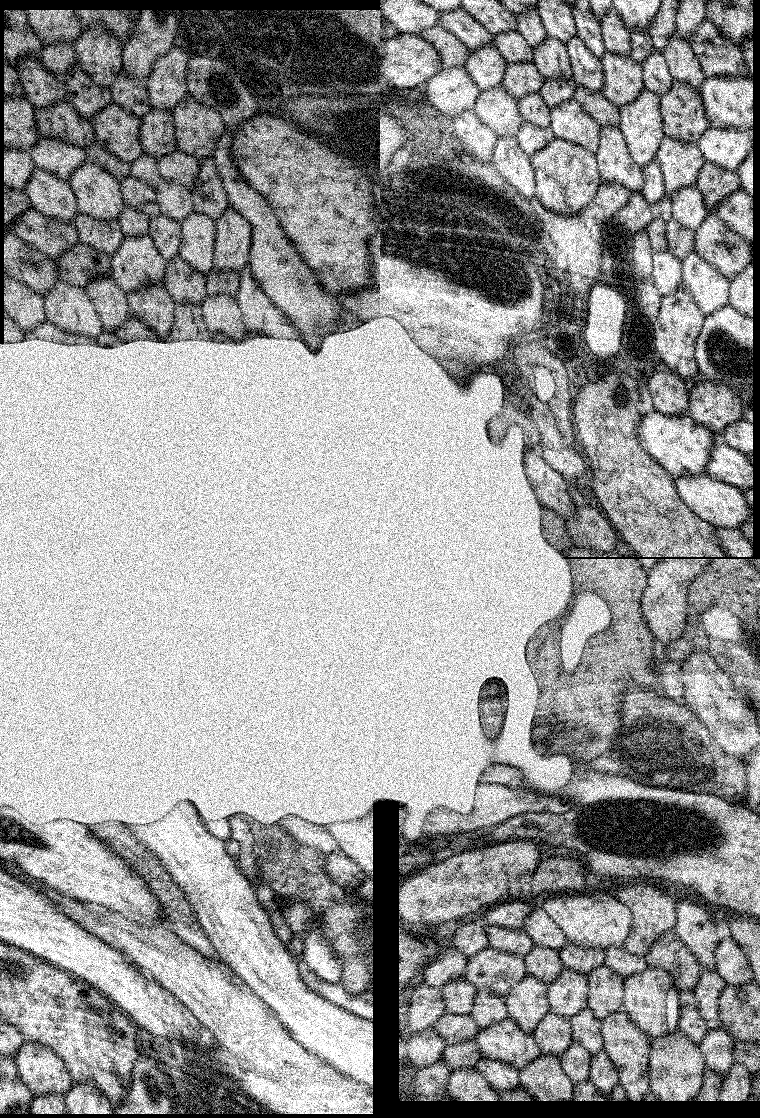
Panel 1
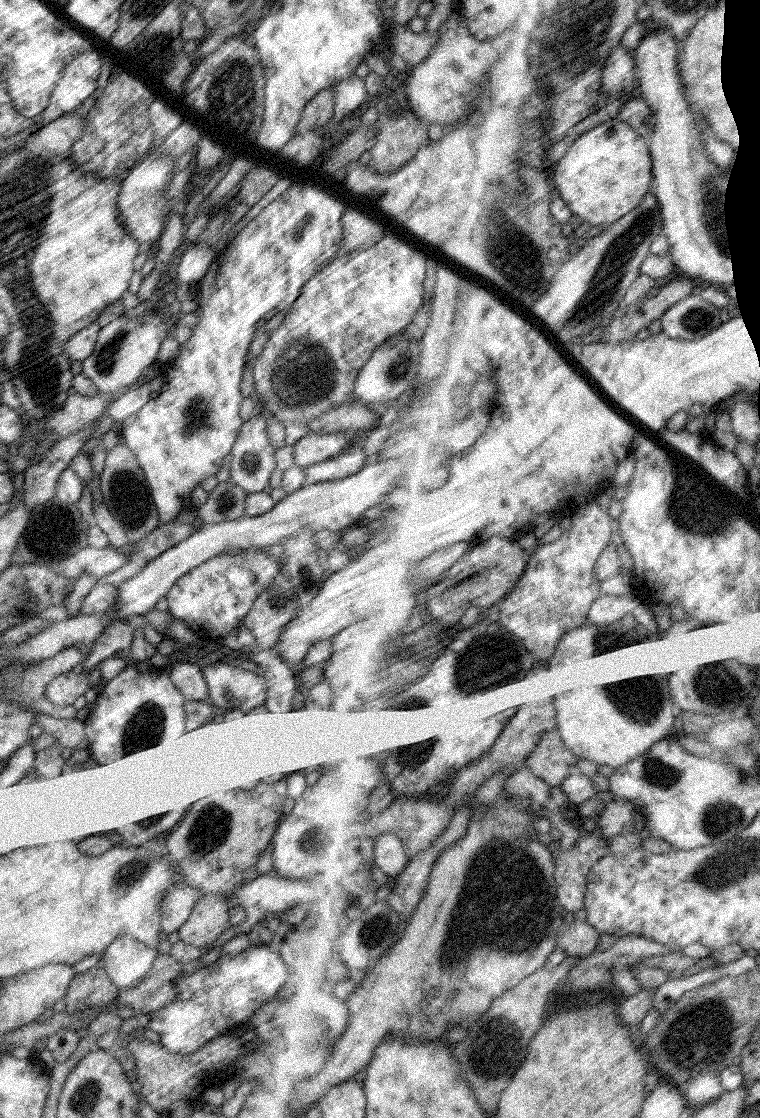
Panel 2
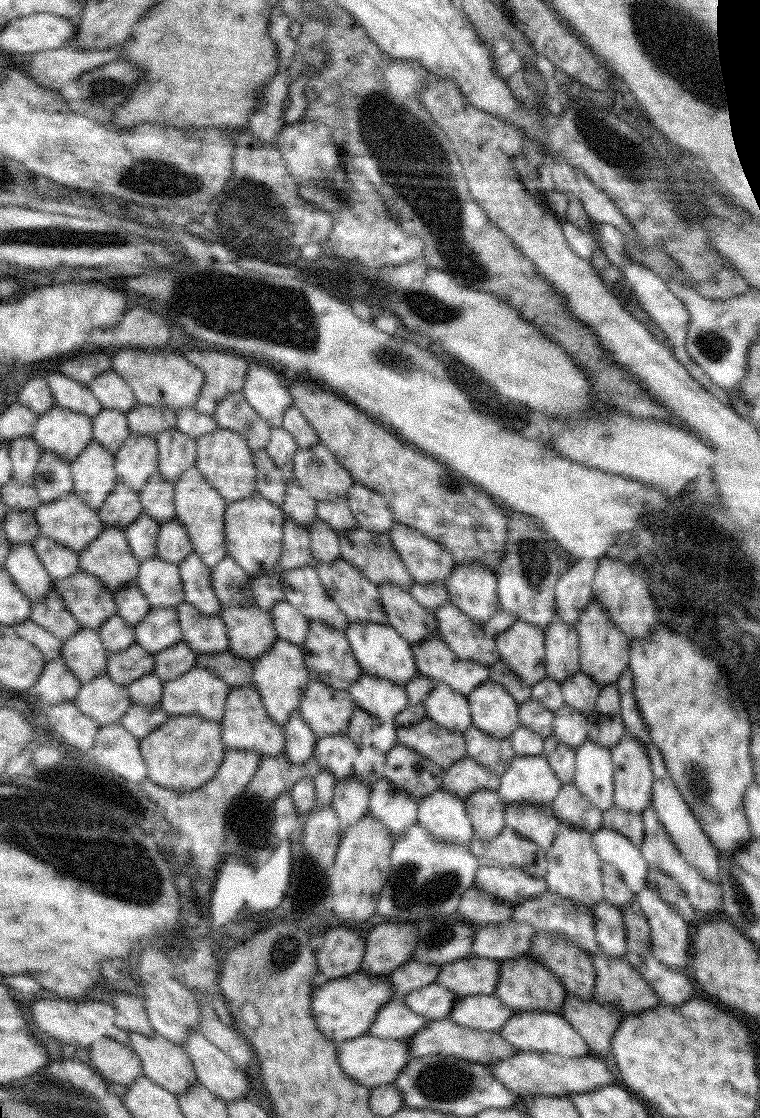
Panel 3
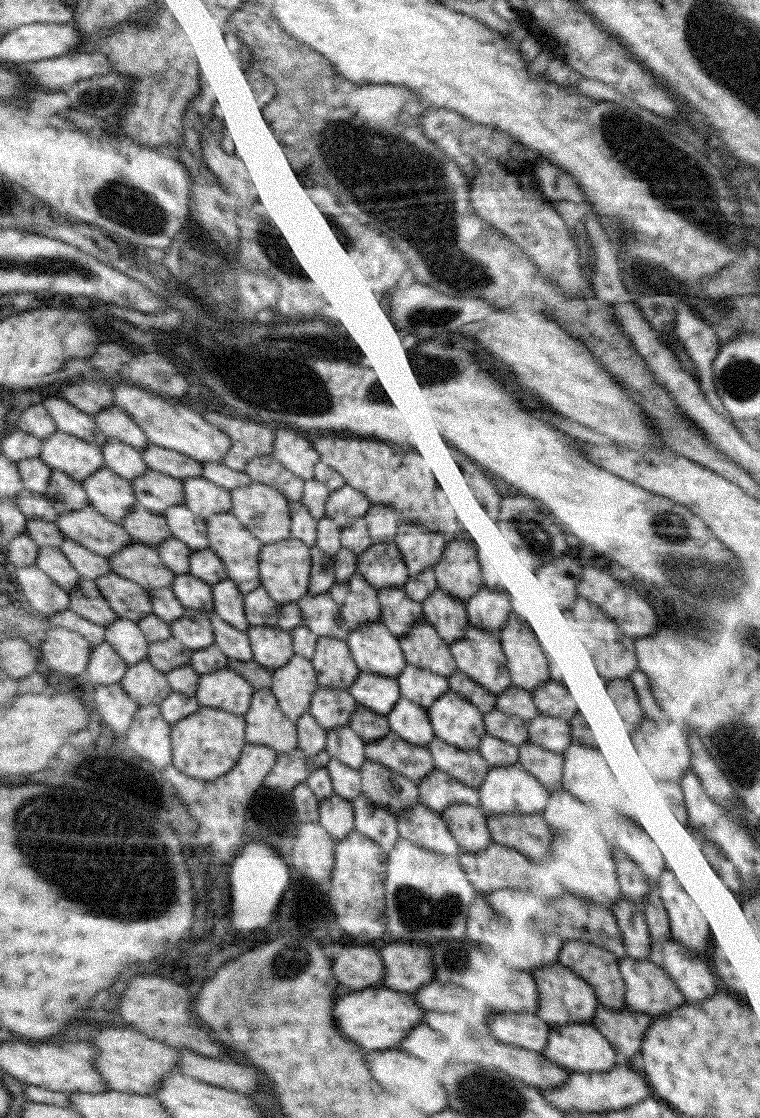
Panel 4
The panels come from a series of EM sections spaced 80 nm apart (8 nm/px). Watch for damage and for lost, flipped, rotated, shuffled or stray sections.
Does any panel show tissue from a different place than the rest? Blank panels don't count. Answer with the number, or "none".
2

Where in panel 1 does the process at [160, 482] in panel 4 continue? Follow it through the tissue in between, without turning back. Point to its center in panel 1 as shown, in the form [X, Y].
[569, 993]

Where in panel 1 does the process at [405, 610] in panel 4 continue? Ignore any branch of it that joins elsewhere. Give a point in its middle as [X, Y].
[44, 90]

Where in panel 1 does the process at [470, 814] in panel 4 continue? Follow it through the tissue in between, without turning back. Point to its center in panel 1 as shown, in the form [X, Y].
[113, 304]

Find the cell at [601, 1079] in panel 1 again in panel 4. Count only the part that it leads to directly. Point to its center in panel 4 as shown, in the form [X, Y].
[208, 567]

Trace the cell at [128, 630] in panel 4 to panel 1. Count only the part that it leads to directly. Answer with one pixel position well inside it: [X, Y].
[489, 68]

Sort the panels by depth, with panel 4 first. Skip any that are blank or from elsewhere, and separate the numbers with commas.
4, 3, 1

